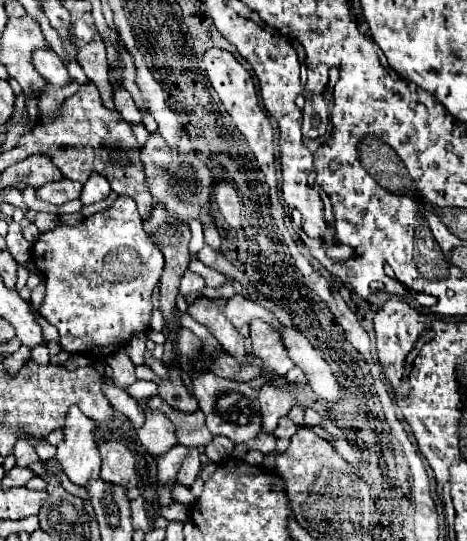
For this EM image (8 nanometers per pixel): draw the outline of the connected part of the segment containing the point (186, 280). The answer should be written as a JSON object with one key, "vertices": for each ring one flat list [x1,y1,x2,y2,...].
{"vertices":[[186,271,186,273,182,275,182,285,180,285,180,289,182,289,184,295,196,293,196,291,200,291,202,287,204,287,204,281,202,281,200,275,196,275,196,273,192,273,192,271]]}

